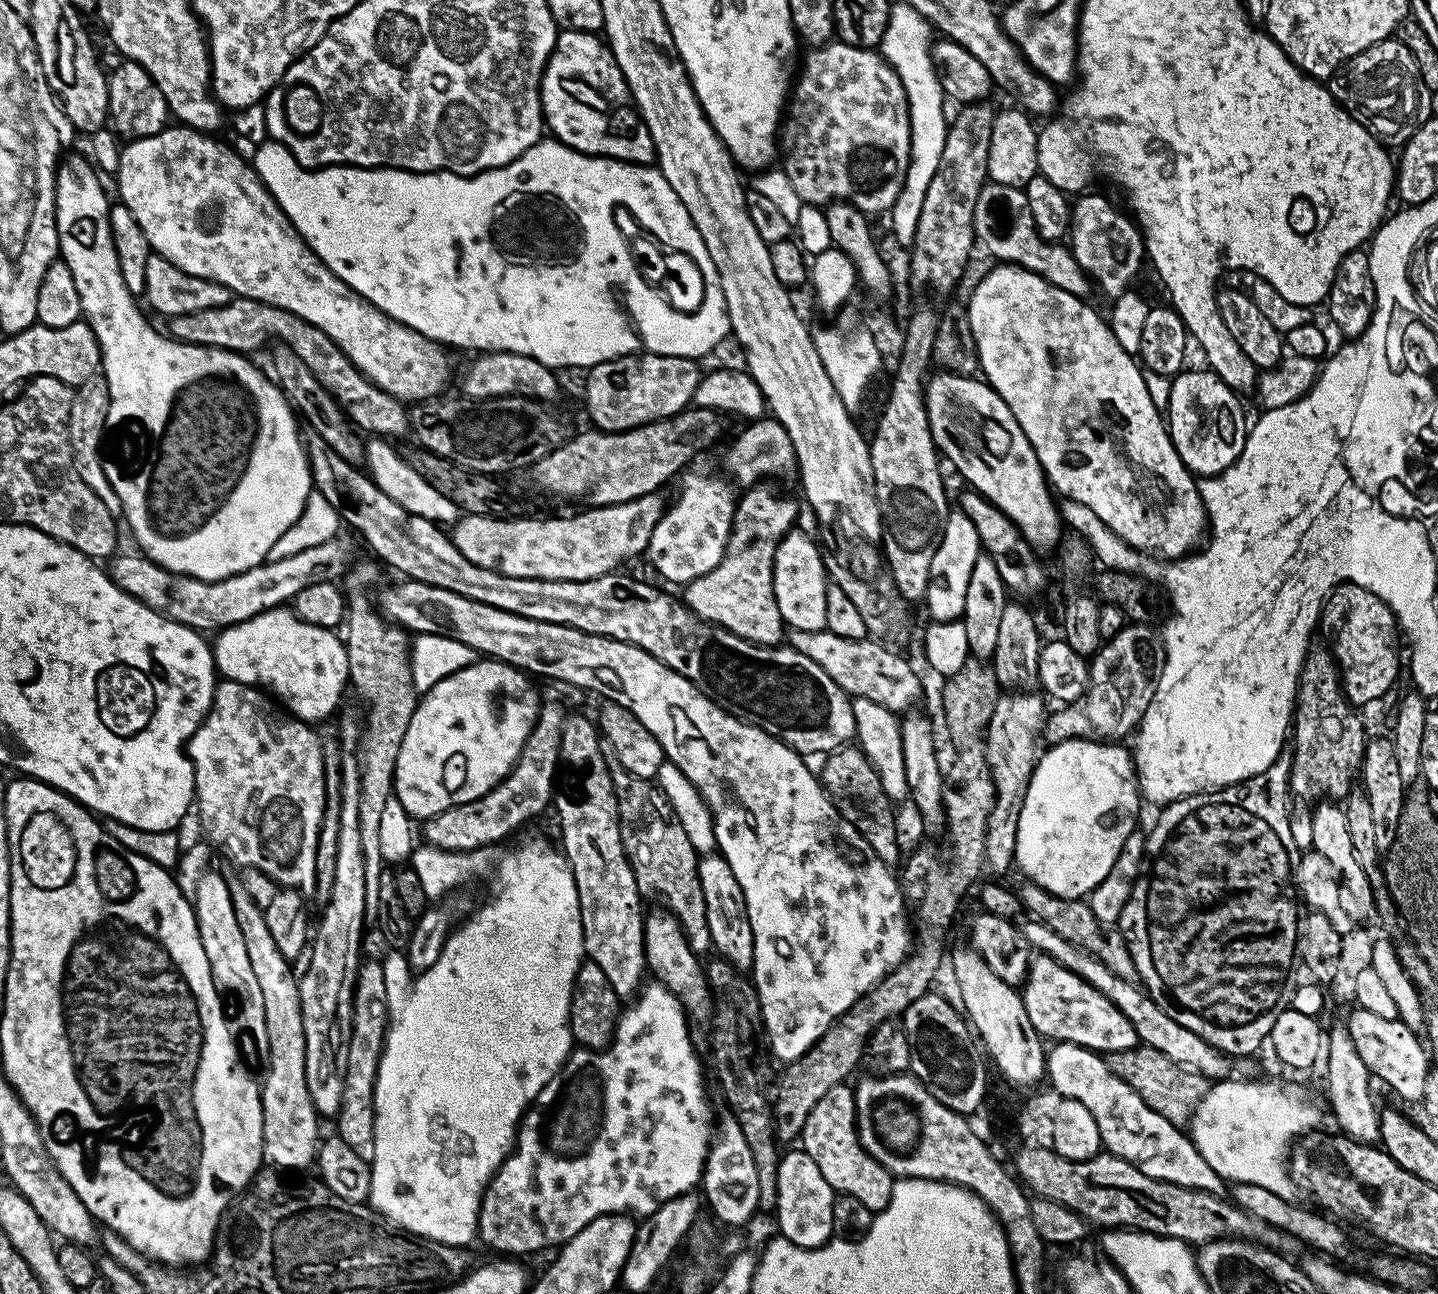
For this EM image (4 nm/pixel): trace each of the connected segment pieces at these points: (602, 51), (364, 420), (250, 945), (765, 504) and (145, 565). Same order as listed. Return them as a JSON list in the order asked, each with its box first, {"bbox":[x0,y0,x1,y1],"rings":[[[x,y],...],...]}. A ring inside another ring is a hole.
[{"bbox":[540,30,656,165],"rings":[[[571,30],[557,35],[556,46],[540,80],[540,105],[555,139],[589,156],[611,156],[633,164],[651,165],[656,158],[656,147],[631,104],[628,83],[612,56],[612,49],[599,35]]]},{"bbox":[167,296,410,438],"rings":[[[236,296],[226,306],[173,316],[167,324],[167,335],[173,340],[179,340],[181,344],[221,348],[227,352],[253,354],[252,352],[258,351],[267,340],[277,340],[290,346],[290,350],[294,350],[294,354],[298,354],[298,358],[302,358],[302,362],[310,366],[310,374],[314,374],[314,378],[318,378],[318,382],[326,386],[339,411],[361,433],[372,432],[368,434],[375,434],[380,438],[409,435],[410,425],[405,401],[391,396],[386,390],[373,384],[358,371],[348,355],[321,328],[314,327],[292,312],[276,308],[272,304],[263,304],[260,300],[251,300],[249,296]]]},{"bbox":[244,927,321,1169],"rings":[[[245,927],[244,941],[246,954],[250,954],[250,966],[254,966],[254,978],[258,978],[258,987],[262,989],[264,1032],[268,1036],[268,1073],[262,1079],[260,1090],[260,1098],[264,1101],[264,1164],[273,1164],[276,1168],[311,1169],[316,1159],[318,1141],[321,1139],[321,1121],[306,1086],[299,983],[288,969],[291,968],[289,961],[274,946],[271,934],[257,928]]]},{"bbox":[682,482,796,646],"rings":[[[761,482],[755,484],[753,488],[747,489],[743,493],[744,497],[741,495],[739,499],[736,501],[736,513],[732,515],[732,524],[733,532],[728,535],[728,545],[726,546],[726,550],[722,554],[722,562],[718,562],[718,566],[714,566],[714,570],[710,570],[707,572],[705,576],[700,576],[696,581],[687,585],[683,589],[684,596],[682,595],[683,603],[688,605],[688,609],[690,609],[695,616],[700,616],[703,620],[706,621],[707,624],[713,625],[717,628],[725,628],[726,630],[730,630],[734,634],[738,634],[738,638],[742,638],[743,640],[748,640],[751,644],[766,644],[769,646],[776,646],[781,643],[785,639],[786,636],[786,625],[784,622],[784,618],[780,611],[778,610],[778,598],[774,598],[774,554],[776,553],[776,548],[782,542],[782,538],[786,533],[793,531],[794,525],[792,524],[796,520],[796,504],[791,500],[788,496],[783,496],[782,493],[779,492],[778,489],[775,488],[775,483],[772,482]],[[748,523],[748,526],[751,530],[748,534],[741,534],[740,525]]]},{"bbox":[110,540,354,630],"rings":[[[327,540],[318,546],[310,546],[310,550],[290,554],[290,558],[268,560],[225,580],[199,580],[193,576],[180,576],[177,572],[167,572],[143,555],[131,556],[123,551],[111,557],[110,575],[113,583],[126,594],[140,600],[148,608],[153,608],[158,615],[168,620],[186,628],[223,630],[232,624],[246,622],[266,610],[295,601],[296,595],[306,590],[306,586],[339,581],[354,560],[351,546],[343,544],[342,540]]]}]

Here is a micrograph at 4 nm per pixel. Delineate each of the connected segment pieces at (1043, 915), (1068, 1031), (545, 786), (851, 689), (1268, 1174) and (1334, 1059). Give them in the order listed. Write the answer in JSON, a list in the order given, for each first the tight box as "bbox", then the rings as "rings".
[{"bbox":[1018,882,1137,981],"rings":[[[1024,882],[1021,888],[1018,888],[1018,895],[1025,913],[1029,917],[1035,918],[1040,923],[1045,924],[1054,934],[1066,938],[1072,944],[1077,944],[1085,952],[1096,956],[1106,966],[1110,966],[1122,978],[1130,981],[1137,979],[1137,973],[1134,962],[1131,960],[1130,950],[1127,949],[1126,942],[1117,927],[1106,929],[1102,922],[1094,916],[1094,910],[1088,904],[1087,899],[1071,900],[1050,894],[1045,888]]]},{"bbox":[1021,954,1139,1054],"rings":[[[1043,954],[1031,961],[1021,998],[1032,1026],[1043,1039],[1074,1043],[1099,1054],[1124,1052],[1139,1043],[1129,1020],[1109,999],[1080,976]]]},{"bbox":[423,701,566,852],"rings":[[[558,701],[541,703],[540,715],[537,716],[536,724],[530,730],[512,771],[479,800],[459,804],[423,821],[423,839],[429,845],[444,851],[468,852],[495,846],[494,844],[506,839],[515,828],[534,819],[547,804],[549,807],[553,803],[558,773],[562,768],[560,747],[565,715],[566,709]]]},{"bbox":[786,628,920,714],"rings":[[[793,628],[787,633],[786,644],[806,654],[806,658],[818,662],[818,666],[822,666],[822,670],[826,670],[826,674],[830,674],[830,678],[834,678],[837,686],[848,693],[849,697],[870,698],[870,702],[878,702],[878,706],[886,706],[886,710],[904,714],[920,696],[920,680],[915,670],[879,639],[851,640],[827,630],[807,632]]]},{"bbox":[1190,1078,1320,1201],"rings":[[[1235,1078],[1221,1079],[1219,1082],[1213,1083],[1205,1096],[1200,1100],[1200,1104],[1196,1107],[1196,1114],[1190,1121],[1191,1127],[1196,1127],[1190,1132],[1191,1141],[1195,1144],[1197,1150],[1200,1152],[1202,1158],[1220,1175],[1224,1182],[1236,1181],[1238,1183],[1253,1183],[1254,1186],[1265,1187],[1266,1190],[1272,1191],[1274,1194],[1280,1196],[1282,1199],[1291,1201],[1292,1195],[1292,1180],[1288,1177],[1288,1168],[1290,1172],[1290,1153],[1293,1151],[1294,1145],[1298,1138],[1306,1137],[1313,1130],[1320,1127],[1320,1112],[1306,1100],[1302,1095],[1292,1090],[1288,1084],[1275,1084],[1272,1080],[1260,1080],[1260,1078],[1238,1080]]]},{"bbox":[1326,1026,1380,1145],"rings":[[[1340,1026],[1334,1029],[1326,1038],[1326,1080],[1328,1082],[1328,1096],[1334,1108],[1336,1120],[1341,1128],[1339,1128],[1349,1138],[1363,1143],[1365,1145],[1375,1145],[1380,1140],[1380,1119],[1378,1108],[1372,1104],[1370,1096],[1371,1075],[1367,1066],[1362,1062],[1358,1052],[1351,1040],[1347,1029]]]}]

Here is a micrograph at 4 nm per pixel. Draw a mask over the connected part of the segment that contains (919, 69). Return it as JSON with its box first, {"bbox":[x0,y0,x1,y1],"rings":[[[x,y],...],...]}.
{"bbox":[878,2,949,248],"rings":[[[904,2],[897,12],[896,9],[889,11],[888,25],[878,45],[884,59],[892,65],[902,82],[904,97],[908,100],[908,125],[912,128],[912,155],[904,172],[904,189],[898,194],[896,207],[890,212],[892,230],[897,242],[904,248],[911,247],[916,239],[920,210],[926,202],[926,190],[942,158],[942,146],[948,133],[949,121],[946,116],[944,120],[944,87],[936,75],[930,51],[932,32],[934,33],[933,25],[929,24],[911,3]]]}

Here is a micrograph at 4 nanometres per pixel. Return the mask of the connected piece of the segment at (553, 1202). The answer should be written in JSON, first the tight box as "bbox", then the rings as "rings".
{"bbox":[476,982,714,1258],"rings":[[[659,982],[651,983],[645,983],[639,995],[629,1003],[633,1004],[625,1012],[623,1009],[619,1013],[616,1030],[611,1034],[611,1043],[603,1050],[580,1046],[572,1051],[568,1055],[568,1061],[561,1066],[559,1074],[544,1087],[534,1107],[520,1121],[512,1153],[504,1159],[502,1166],[492,1175],[492,1180],[484,1189],[483,1198],[480,1199],[480,1217],[476,1223],[478,1240],[481,1240],[486,1247],[493,1248],[496,1251],[493,1253],[511,1254],[516,1258],[524,1258],[520,1256],[526,1255],[527,1252],[540,1252],[543,1248],[559,1249],[600,1216],[619,1216],[629,1214],[628,1212],[633,1212],[638,1216],[636,1218],[652,1216],[660,1211],[660,1205],[686,1195],[701,1183],[704,1162],[708,1158],[708,1150],[714,1139],[712,1104],[708,1101],[707,1090],[704,1089],[706,1068],[704,1064],[700,1065],[700,1060],[696,1057],[696,1048],[688,1037],[690,1020],[685,1015],[685,1008],[670,989]]]}

